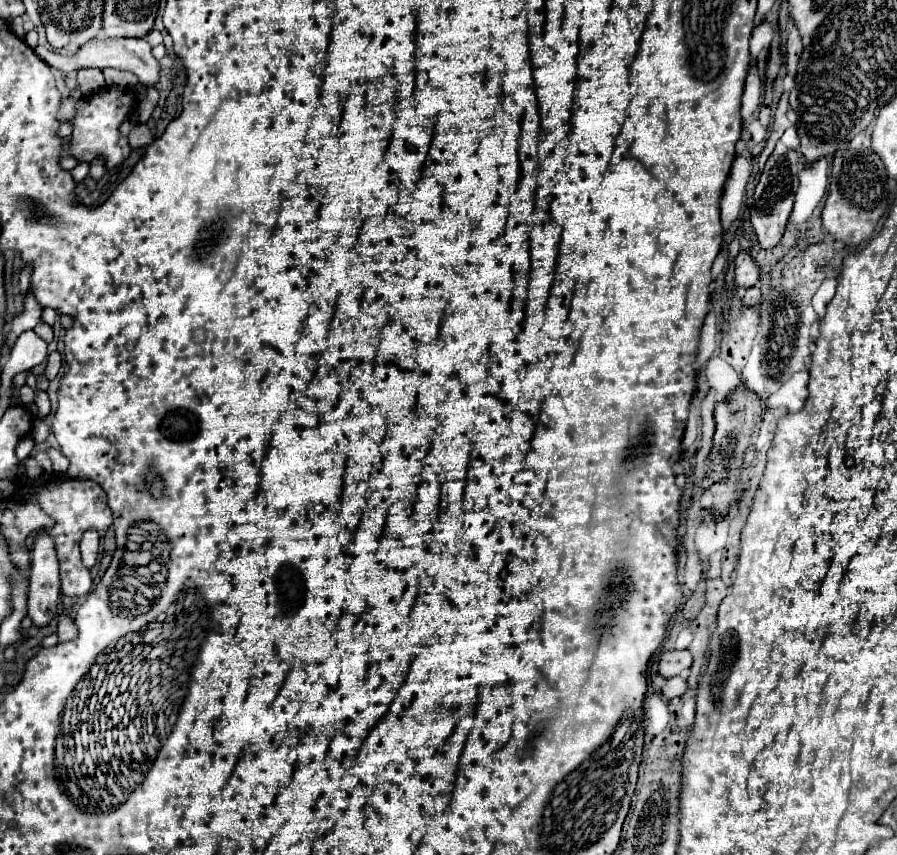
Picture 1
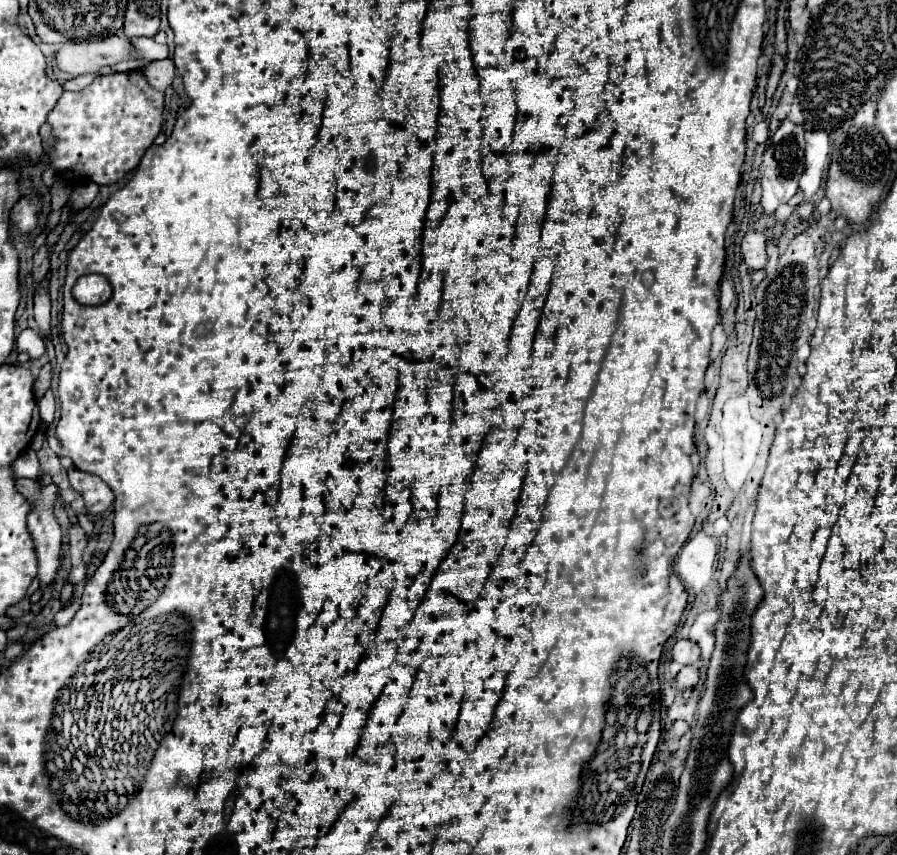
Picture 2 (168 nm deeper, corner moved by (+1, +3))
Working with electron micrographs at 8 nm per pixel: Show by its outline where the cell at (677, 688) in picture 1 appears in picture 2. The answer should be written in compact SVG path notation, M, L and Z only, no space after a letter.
M684 666L676 676L676 684L680 688L692 688L692 686L698 684L698 680L700 680L700 674L694 666Z

